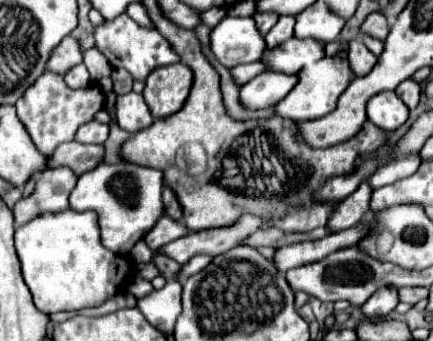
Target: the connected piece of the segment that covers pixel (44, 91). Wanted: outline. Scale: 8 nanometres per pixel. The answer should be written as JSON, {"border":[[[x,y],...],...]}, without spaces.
{"border":[[[44,72],[16,102],[18,118],[26,126],[38,152],[42,152],[44,156],[50,156],[58,144],[74,140],[78,126],[90,122],[92,116],[102,108],[104,108],[104,94],[100,86],[92,82],[86,88],[71,90],[62,75],[52,72]]]}

